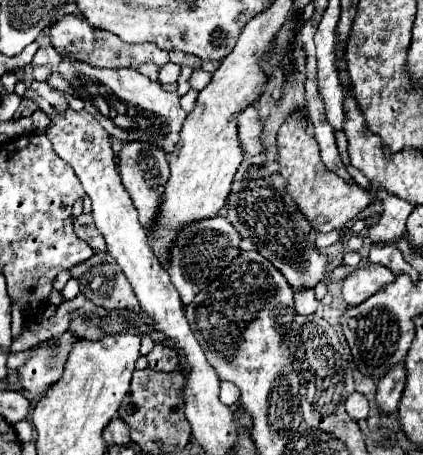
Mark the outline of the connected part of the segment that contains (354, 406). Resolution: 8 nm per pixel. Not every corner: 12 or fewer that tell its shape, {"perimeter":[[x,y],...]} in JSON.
{"perimeter":[[360,392],[350,394],[346,410],[354,420],[368,416],[368,400]]}

